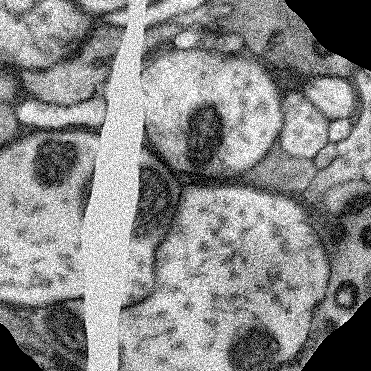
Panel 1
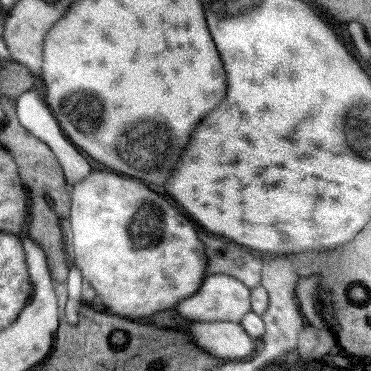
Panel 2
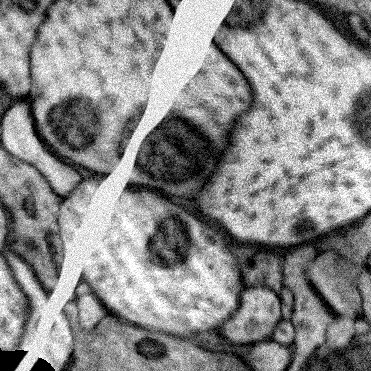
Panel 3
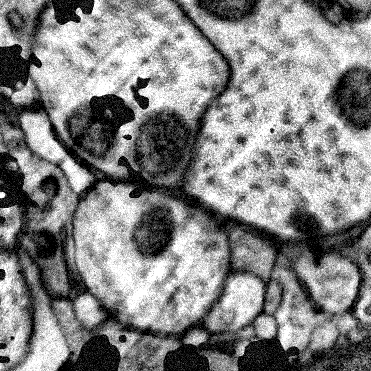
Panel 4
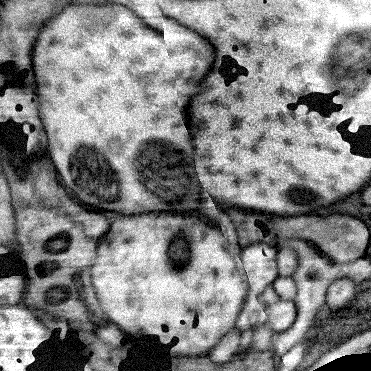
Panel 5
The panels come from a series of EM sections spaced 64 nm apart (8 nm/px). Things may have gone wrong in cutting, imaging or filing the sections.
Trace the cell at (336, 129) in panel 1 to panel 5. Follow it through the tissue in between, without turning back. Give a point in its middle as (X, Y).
(286, 287)

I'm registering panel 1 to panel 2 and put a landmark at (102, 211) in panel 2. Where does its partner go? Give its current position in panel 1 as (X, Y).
(169, 106)

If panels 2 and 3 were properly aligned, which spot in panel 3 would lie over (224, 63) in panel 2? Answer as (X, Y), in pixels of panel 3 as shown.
(239, 72)

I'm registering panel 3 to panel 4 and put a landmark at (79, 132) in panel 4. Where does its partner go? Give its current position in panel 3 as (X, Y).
(63, 127)

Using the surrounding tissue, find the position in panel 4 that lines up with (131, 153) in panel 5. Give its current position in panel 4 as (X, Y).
(143, 119)

